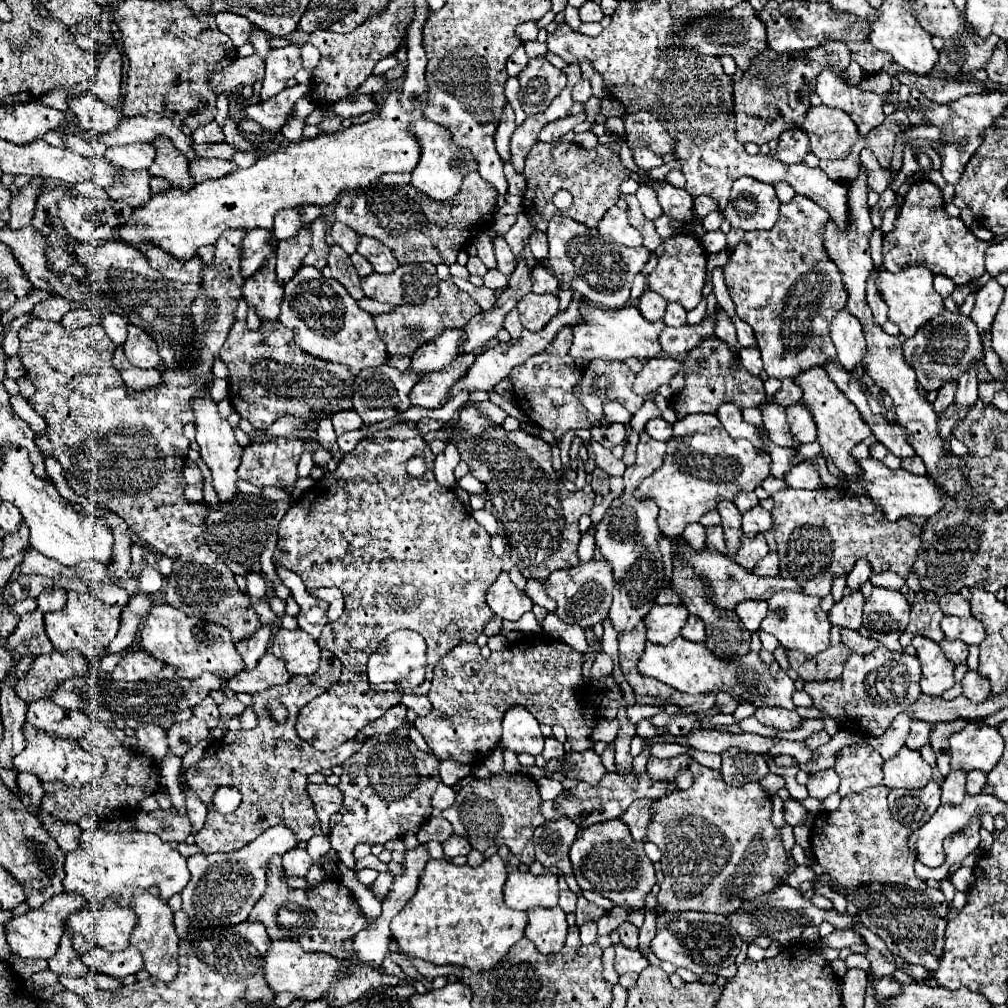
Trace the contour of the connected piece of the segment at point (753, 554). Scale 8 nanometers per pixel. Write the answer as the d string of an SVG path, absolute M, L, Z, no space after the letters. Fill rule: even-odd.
M744 535L744 547L738 549L738 555L736 555L736 563L740 567L744 567L746 571L754 571L756 563L768 553L768 545L766 545L766 539L764 535L760 537L746 537Z

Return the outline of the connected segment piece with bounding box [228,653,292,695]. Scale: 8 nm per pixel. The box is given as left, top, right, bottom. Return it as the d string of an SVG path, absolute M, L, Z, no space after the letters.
M266 653L254 669L246 669L242 673L238 673L236 677L232 677L228 681L228 687L234 693L258 693L258 691L266 691L272 685L282 685L290 679L292 675L288 673L284 661L280 661L278 657L272 657L272 653Z

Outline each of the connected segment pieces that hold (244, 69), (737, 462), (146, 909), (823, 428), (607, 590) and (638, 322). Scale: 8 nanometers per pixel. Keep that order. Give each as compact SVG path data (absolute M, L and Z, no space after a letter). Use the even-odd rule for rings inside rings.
M256 55L238 57L232 65L228 65L228 69L212 73L210 89L216 95L228 97L230 119L236 125L240 125L242 121L248 119L244 113L244 105L240 105L240 101L244 99L240 95L240 89L252 87L256 81L262 81L262 79L264 79L264 61L260 61L260 57Z
M724 429L674 437L666 445L662 467L636 489L638 497L652 499L658 505L658 527L666 537L680 537L686 525L696 523L706 511L716 509L718 497L732 501L742 491L754 491L770 475L770 457L758 455L750 441L728 437Z
M136 891L132 895L132 911L136 913L138 921L132 933L130 943L142 953L144 957L144 965L148 969L148 973L164 983L174 981L176 973L178 973L178 935L174 931L174 923L172 923L172 909L166 901L160 901L158 897L150 895L148 891Z
M812 367L812 369L796 375L794 383L800 383L800 389L804 393L800 401L804 401L804 405L808 405L808 409L812 409L812 417L816 421L816 431L818 431L818 443L820 443L822 451L832 459L836 469L840 469L844 475L848 475L848 477L860 475L860 465L850 455L850 451L862 439L870 437L872 431L860 417L858 409L846 399L846 395L830 381L826 371L820 367Z
M594 557L586 563L580 561L576 567L554 571L550 575L550 579L546 581L546 593L548 593L548 597L558 601L556 615L564 623L578 623L584 629L586 627L592 629L594 625L604 623L604 619L608 617L614 585L616 585L616 581L612 575L612 565L606 559Z
M584 301L580 305L580 317L582 321L574 327L574 343L568 351L574 359L578 357L586 361L592 361L598 357L600 359L628 359L628 357L636 357L636 359L650 357L652 359L662 353L658 335L662 333L664 323L646 321L640 315L640 311L632 305L622 307L622 309L600 309L600 307L590 307L590 303Z

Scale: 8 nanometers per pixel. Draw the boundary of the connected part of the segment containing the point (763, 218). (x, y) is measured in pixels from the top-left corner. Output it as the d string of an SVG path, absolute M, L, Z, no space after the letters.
M740 177L734 181L724 219L730 221L732 229L772 229L778 219L778 207L780 201L772 185L760 183L752 177Z

